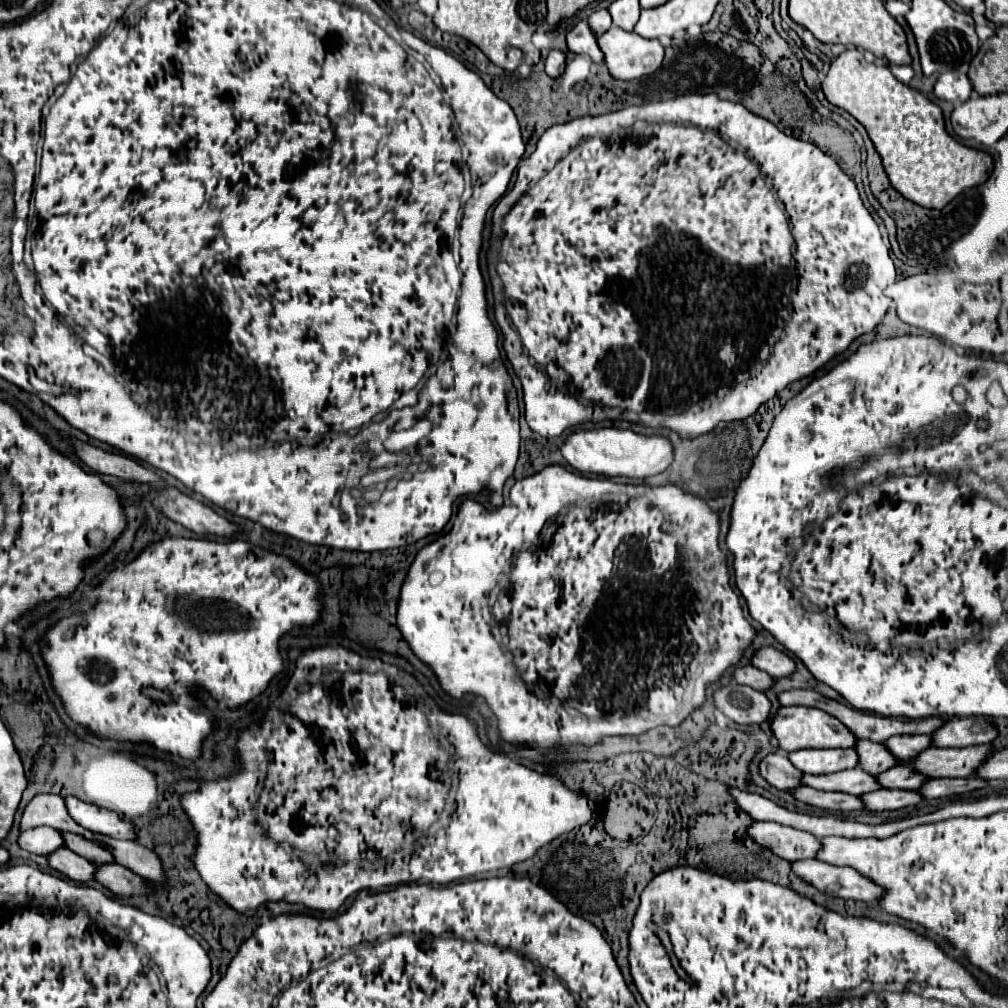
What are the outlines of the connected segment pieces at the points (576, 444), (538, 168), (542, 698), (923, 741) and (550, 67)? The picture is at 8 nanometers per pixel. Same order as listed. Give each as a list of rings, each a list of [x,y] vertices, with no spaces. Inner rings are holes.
[[[603,428],[603,430],[579,430],[569,436],[561,448],[565,460],[579,472],[603,474],[603,476],[625,476],[625,478],[647,478],[663,472],[673,462],[673,446],[663,436],[643,436],[631,430]]]
[[[689,94],[689,96],[677,96],[677,98],[671,98],[671,100],[663,100],[663,102],[647,102],[647,104],[641,104],[641,106],[629,106],[629,108],[623,108],[623,110],[617,110],[617,112],[609,112],[609,114],[601,114],[601,116],[575,118],[575,120],[571,120],[571,122],[567,122],[567,124],[559,124],[559,126],[547,128],[545,134],[539,138],[535,152],[533,152],[529,158],[523,158],[523,160],[519,162],[517,180],[515,180],[511,192],[507,192],[507,194],[497,202],[497,206],[495,206],[495,210],[493,210],[493,224],[491,224],[491,228],[491,246],[487,255],[487,266],[492,285],[493,298],[495,298],[495,300],[493,300],[495,320],[497,320],[499,328],[501,328],[501,332],[503,332],[503,348],[505,348],[505,354],[507,354],[509,362],[515,364],[513,370],[515,370],[517,378],[519,378],[521,384],[523,384],[525,420],[527,420],[529,428],[531,428],[535,434],[543,436],[543,438],[547,438],[547,436],[561,436],[563,430],[567,430],[567,428],[571,428],[571,426],[585,424],[585,422],[601,422],[601,420],[609,418],[609,416],[605,414],[605,410],[627,410],[627,412],[635,412],[635,414],[649,414],[649,418],[643,420],[645,426],[651,426],[651,428],[669,428],[669,430],[677,432],[683,440],[685,440],[685,438],[695,438],[695,436],[699,436],[699,434],[707,434],[707,432],[713,430],[719,422],[727,422],[727,420],[731,422],[731,420],[747,418],[747,416],[751,416],[753,412],[757,412],[757,408],[759,408],[763,402],[767,402],[767,400],[773,398],[779,390],[783,390],[787,384],[791,384],[791,382],[795,382],[795,380],[801,380],[801,378],[805,378],[805,376],[811,376],[815,370],[819,370],[819,366],[823,366],[823,364],[829,362],[833,356],[837,356],[837,354],[841,354],[843,350],[847,350],[847,346],[849,346],[857,336],[861,336],[861,334],[865,334],[865,332],[871,332],[871,330],[881,322],[881,318],[885,316],[885,312],[887,312],[887,308],[889,308],[889,304],[891,304],[891,298],[887,298],[887,296],[883,294],[883,290],[887,288],[887,284],[891,284],[891,282],[895,280],[895,266],[893,266],[893,262],[891,262],[891,258],[889,258],[887,246],[883,244],[879,226],[877,226],[875,220],[871,218],[869,210],[863,206],[855,182],[839,168],[839,164],[837,164],[831,156],[827,156],[825,152],[821,152],[819,146],[815,146],[815,144],[811,144],[811,142],[803,142],[803,140],[799,140],[799,138],[795,138],[795,136],[789,136],[789,134],[777,130],[777,126],[775,126],[773,122],[769,122],[769,120],[765,120],[765,118],[761,118],[761,116],[749,112],[743,104],[739,104],[739,102],[729,102],[729,100],[721,100],[721,98],[717,98],[717,94]],[[595,134],[599,134],[599,136],[603,136],[603,138],[607,138],[607,136],[611,134],[611,138],[607,138],[607,140],[601,140],[601,138],[587,138],[587,136],[595,136]],[[792,265],[793,270],[791,270],[791,272],[793,272],[793,278],[797,280],[797,284],[787,284],[787,269]],[[523,350],[525,350],[527,358],[533,360],[533,362],[521,364],[521,354],[523,354]]]
[[[547,466],[541,472],[515,482],[509,500],[511,502],[507,506],[495,510],[483,508],[471,500],[465,502],[455,516],[453,530],[447,536],[427,544],[415,556],[403,582],[397,608],[397,626],[409,642],[411,650],[427,666],[431,666],[441,682],[441,688],[451,696],[461,698],[463,694],[471,692],[487,698],[489,706],[499,718],[503,740],[511,744],[529,744],[533,748],[569,744],[593,746],[603,736],[639,736],[655,726],[679,726],[695,706],[705,702],[707,684],[717,682],[723,670],[735,666],[743,654],[743,648],[751,646],[755,636],[753,626],[743,616],[737,594],[727,582],[727,568],[723,568],[723,558],[719,554],[721,550],[717,546],[717,514],[711,512],[705,500],[671,484],[657,488],[613,484],[609,480],[585,478],[565,470],[563,466]],[[493,624],[497,624],[501,638],[493,634]]]
[[[913,734],[913,736],[893,736],[893,738],[887,738],[883,744],[899,760],[915,758],[921,750],[931,746],[929,736],[917,736],[917,734]]]
[[[551,50],[545,60],[545,72],[551,78],[559,78],[563,74],[563,68],[565,68],[565,54],[559,50]]]

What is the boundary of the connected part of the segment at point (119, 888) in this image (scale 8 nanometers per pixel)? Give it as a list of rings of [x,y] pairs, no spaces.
[[[101,864],[95,868],[95,876],[93,876],[99,884],[103,884],[105,888],[109,888],[115,894],[123,894],[123,896],[137,896],[137,894],[145,894],[147,884],[143,882],[141,876],[133,874],[131,870],[119,866],[119,864]]]

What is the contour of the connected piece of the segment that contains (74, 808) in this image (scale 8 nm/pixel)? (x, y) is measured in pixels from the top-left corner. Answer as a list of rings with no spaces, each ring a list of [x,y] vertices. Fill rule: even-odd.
[[[65,796],[65,806],[67,806],[71,818],[91,832],[107,834],[107,836],[119,838],[119,840],[133,838],[131,822],[123,822],[117,814],[111,814],[109,810],[101,810],[99,806],[83,802],[75,796]]]

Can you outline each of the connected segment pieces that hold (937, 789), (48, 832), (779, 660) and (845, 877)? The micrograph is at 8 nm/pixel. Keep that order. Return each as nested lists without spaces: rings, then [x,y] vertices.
[[[937,778],[937,780],[927,780],[921,788],[917,788],[917,792],[925,798],[945,798],[945,796],[955,796],[955,794],[963,794],[963,792],[971,792],[977,788],[983,788],[987,782],[981,778]]]
[[[41,826],[41,828],[21,832],[17,838],[17,844],[27,852],[47,856],[53,850],[57,850],[59,846],[63,846],[63,838],[57,830],[53,830],[49,826]]]
[[[763,646],[759,648],[753,658],[751,658],[751,664],[755,668],[761,668],[763,672],[767,672],[771,678],[781,678],[781,676],[789,676],[793,670],[795,670],[795,662],[779,652],[777,648],[773,646]]]
[[[813,858],[797,860],[791,864],[797,878],[801,878],[803,882],[811,882],[811,886],[829,896],[861,902],[873,902],[881,898],[881,888],[849,866],[833,866]]]

